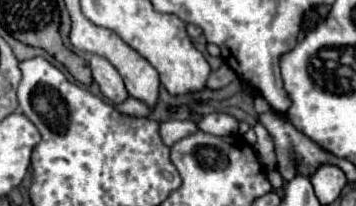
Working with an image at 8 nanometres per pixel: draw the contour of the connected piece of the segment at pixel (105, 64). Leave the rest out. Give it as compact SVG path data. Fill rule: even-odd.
M92 56L90 58L90 68L94 74L94 80L98 82L102 94L112 100L114 104L122 104L128 98L128 90L116 72L116 68L102 56Z

